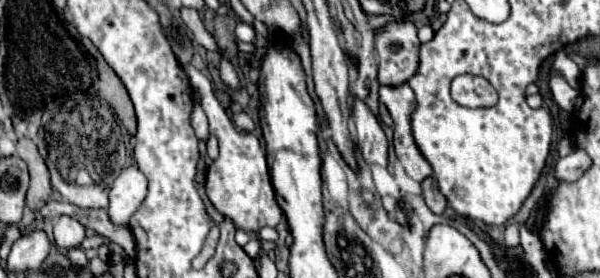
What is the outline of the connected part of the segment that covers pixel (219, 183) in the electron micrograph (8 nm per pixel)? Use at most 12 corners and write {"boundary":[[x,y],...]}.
{"boundary":[[184,67],[202,95],[220,155],[206,195],[238,229],[276,227],[282,209],[252,133],[238,131],[208,77]]}

